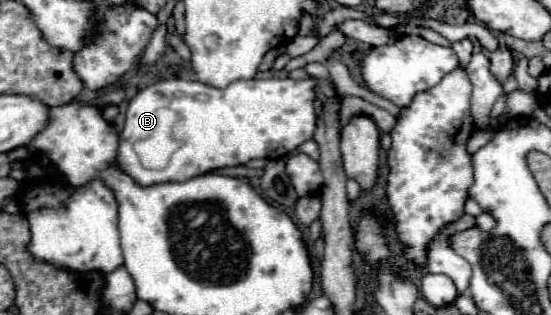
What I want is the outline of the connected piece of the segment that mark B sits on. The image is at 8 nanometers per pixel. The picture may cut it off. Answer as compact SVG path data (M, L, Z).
M180 77L156 81L146 89L140 89L128 105L126 123L120 133L116 167L128 173L138 185L158 185L164 181L188 181L214 169L244 165L250 159L280 159L300 143L314 137L316 87L316 77L300 81L290 77L234 81L226 89L216 89L200 81L188 81Z

